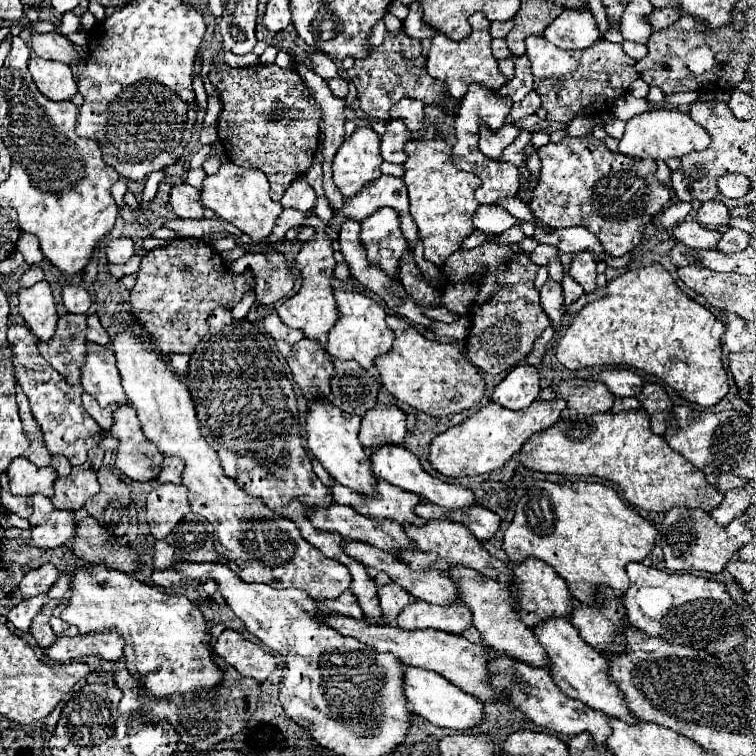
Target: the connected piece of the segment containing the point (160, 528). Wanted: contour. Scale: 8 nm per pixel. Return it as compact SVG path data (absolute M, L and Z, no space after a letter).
M160 484L146 498L148 526L158 540L164 540L188 512L188 488L184 484Z

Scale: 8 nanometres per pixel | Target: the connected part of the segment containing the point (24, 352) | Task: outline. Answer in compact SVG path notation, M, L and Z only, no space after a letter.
M12 324L8 330L8 338L18 338L12 342L14 352L14 368L18 376L18 384L30 400L32 414L44 432L44 442L50 454L62 454L68 458L72 466L80 466L86 462L88 450L96 448L102 440L102 428L86 414L82 408L82 392L80 384L68 384L60 372L56 372L38 352L36 338L24 324Z

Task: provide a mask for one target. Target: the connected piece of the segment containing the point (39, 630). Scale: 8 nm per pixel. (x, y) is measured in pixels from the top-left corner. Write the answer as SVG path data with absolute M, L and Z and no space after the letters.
M50 600L48 604L42 606L40 614L36 614L36 618L32 620L30 624L30 634L36 638L36 642L42 646L42 648L48 648L48 644L52 644L52 640L56 640L56 634L54 630L50 628L48 620L52 616L52 610L60 604L60 600Z

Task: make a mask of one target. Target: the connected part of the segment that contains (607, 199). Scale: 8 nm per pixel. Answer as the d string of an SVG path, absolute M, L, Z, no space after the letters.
M592 134L584 138L566 136L562 142L546 144L536 150L542 160L542 176L532 192L530 208L542 224L550 228L584 226L596 234L610 256L634 250L642 240L642 230L664 210L670 190L654 176L654 160L634 160L610 152Z

